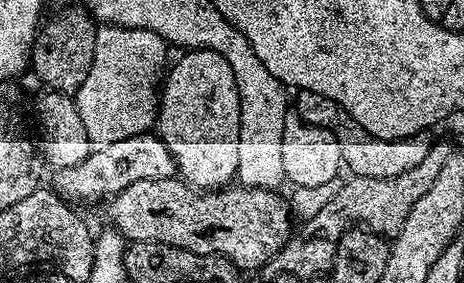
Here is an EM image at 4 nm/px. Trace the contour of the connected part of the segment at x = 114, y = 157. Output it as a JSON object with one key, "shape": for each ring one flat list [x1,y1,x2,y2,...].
{"shape":[[136,134,96,147,85,162,77,162,77,166,54,169,53,189,61,199,79,206,79,203,87,204,90,200,110,201,111,197,125,190,125,186,133,186,133,182,169,178,176,172,175,157,169,154,165,142,158,135]]}

